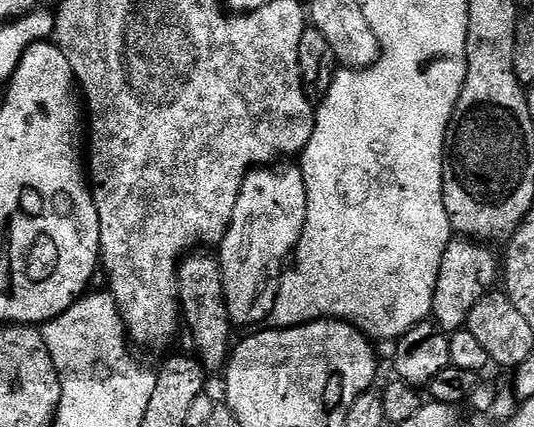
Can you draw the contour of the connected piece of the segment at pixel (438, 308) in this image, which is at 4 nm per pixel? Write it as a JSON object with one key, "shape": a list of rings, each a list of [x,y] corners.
{"shape":[[[464,237],[449,240],[447,253],[443,253],[443,265],[439,269],[439,277],[435,281],[435,297],[433,298],[432,322],[442,331],[452,333],[462,330],[471,317],[471,309],[479,305],[479,301],[494,290],[499,279],[499,259],[492,255],[488,246]]]}

